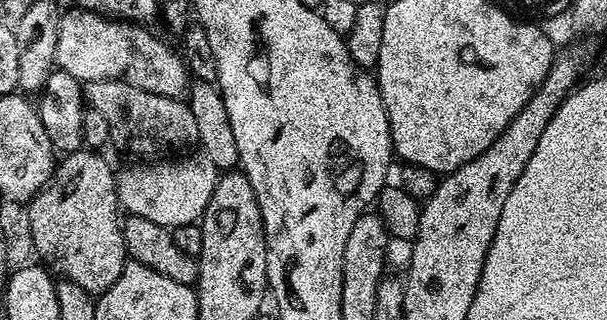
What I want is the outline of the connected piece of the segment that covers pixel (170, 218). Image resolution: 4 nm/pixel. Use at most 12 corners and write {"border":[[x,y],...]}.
{"border":[[205,156],[117,174],[127,214],[174,228],[202,219],[217,171]]}

